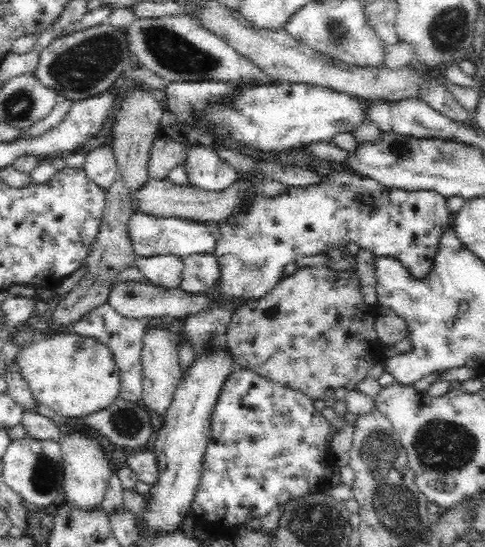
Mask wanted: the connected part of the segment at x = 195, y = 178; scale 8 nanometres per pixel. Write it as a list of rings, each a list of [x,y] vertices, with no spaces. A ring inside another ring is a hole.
[[[202,144],[188,149],[185,166],[190,185],[205,191],[223,191],[240,177],[240,173]]]

